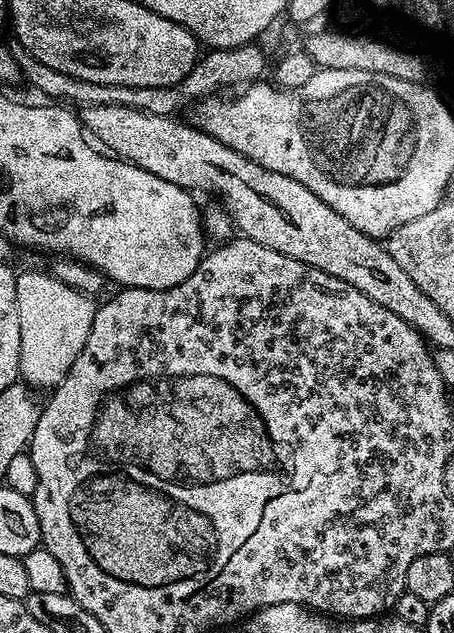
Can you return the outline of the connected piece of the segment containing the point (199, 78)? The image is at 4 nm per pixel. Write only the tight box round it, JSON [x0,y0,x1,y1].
[18,44,265,116]

